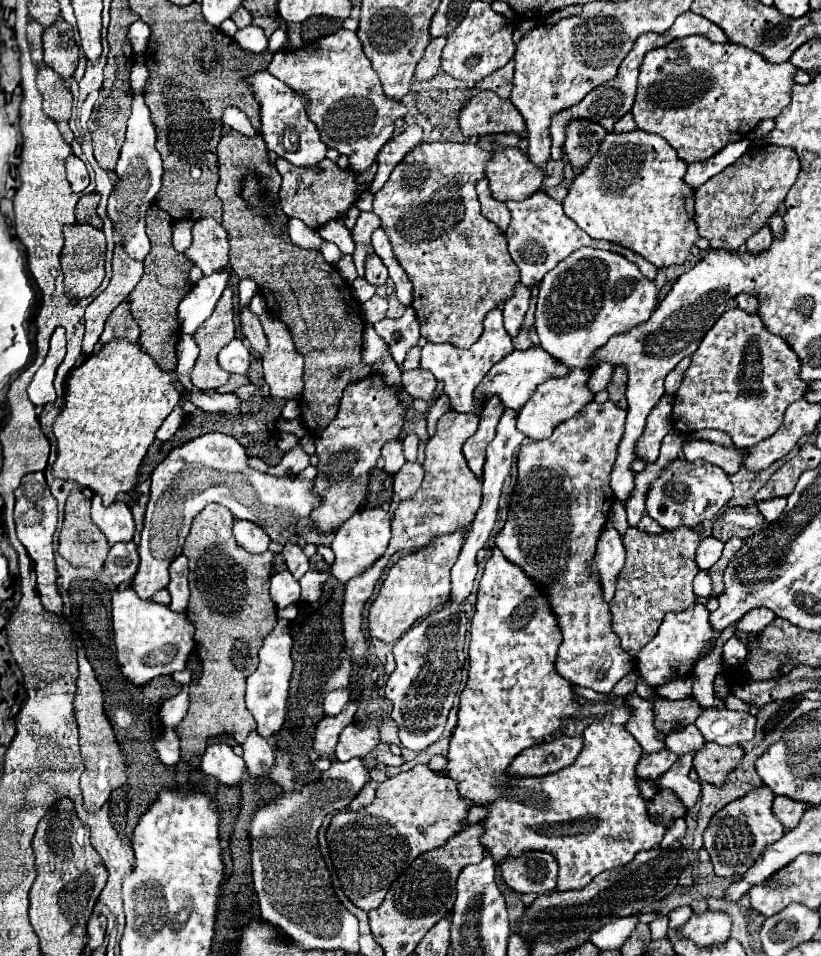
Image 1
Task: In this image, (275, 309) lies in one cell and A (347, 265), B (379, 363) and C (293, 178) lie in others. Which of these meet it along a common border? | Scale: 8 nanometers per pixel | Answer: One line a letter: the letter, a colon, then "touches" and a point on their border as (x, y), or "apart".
A: touches (342, 276)
B: touches (361, 349)
C: touches (279, 190)

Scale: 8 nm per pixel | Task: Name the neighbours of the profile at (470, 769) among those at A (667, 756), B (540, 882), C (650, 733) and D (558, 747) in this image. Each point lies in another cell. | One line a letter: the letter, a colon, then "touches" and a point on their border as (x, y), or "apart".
A: touches (636, 765)
B: touches (539, 850)
C: touches (630, 732)
D: touches (543, 774)

